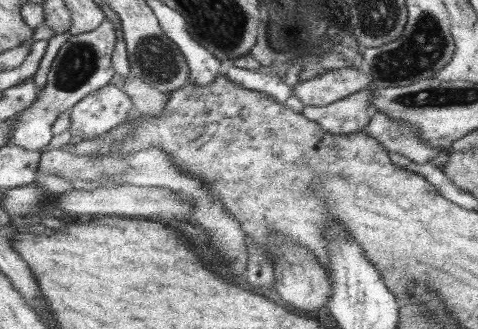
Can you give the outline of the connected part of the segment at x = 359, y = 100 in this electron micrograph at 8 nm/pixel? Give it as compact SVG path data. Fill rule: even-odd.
M366 88L341 98L328 106L305 106L302 114L319 124L322 130L333 134L354 134L363 132L372 118L371 106L376 88Z

